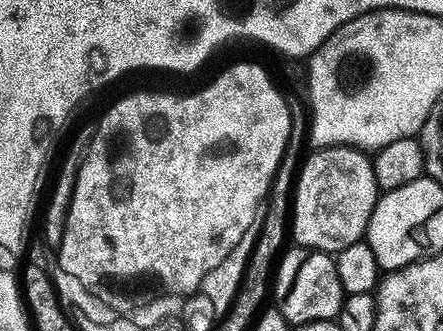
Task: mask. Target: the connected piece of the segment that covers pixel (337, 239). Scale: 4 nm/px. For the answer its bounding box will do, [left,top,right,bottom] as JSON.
[290,145,378,253]

